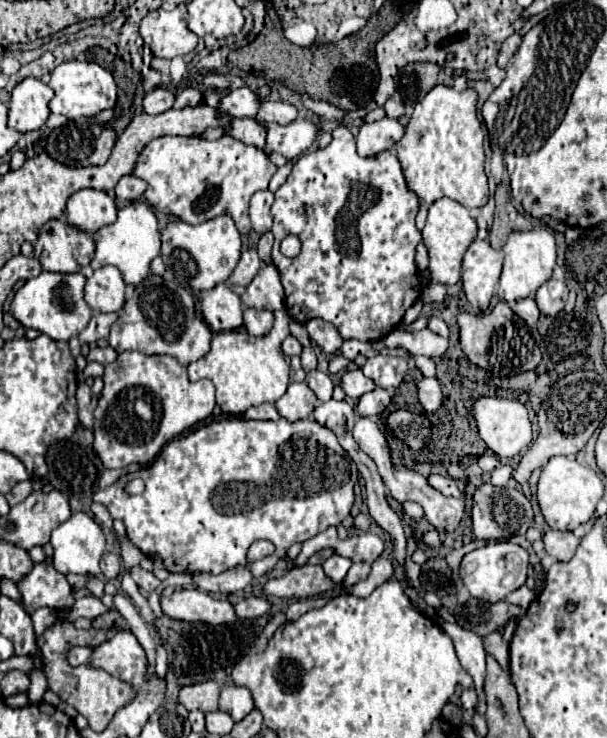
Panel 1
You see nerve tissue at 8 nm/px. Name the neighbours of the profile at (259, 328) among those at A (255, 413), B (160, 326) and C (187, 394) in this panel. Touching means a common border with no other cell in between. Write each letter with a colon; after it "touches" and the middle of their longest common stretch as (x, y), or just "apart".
A: apart
B: apart
C: apart

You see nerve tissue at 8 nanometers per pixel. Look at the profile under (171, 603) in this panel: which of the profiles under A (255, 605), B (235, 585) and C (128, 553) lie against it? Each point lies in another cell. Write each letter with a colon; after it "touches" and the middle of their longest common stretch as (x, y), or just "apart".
A: touches (233, 611)
B: touches (204, 591)
C: apart

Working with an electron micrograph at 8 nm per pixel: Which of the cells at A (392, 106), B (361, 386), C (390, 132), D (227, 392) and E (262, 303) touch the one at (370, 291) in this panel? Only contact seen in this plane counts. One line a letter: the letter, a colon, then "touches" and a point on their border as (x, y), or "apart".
A: apart
B: apart
C: touches (367, 156)
D: touches (288, 314)
E: touches (280, 283)

